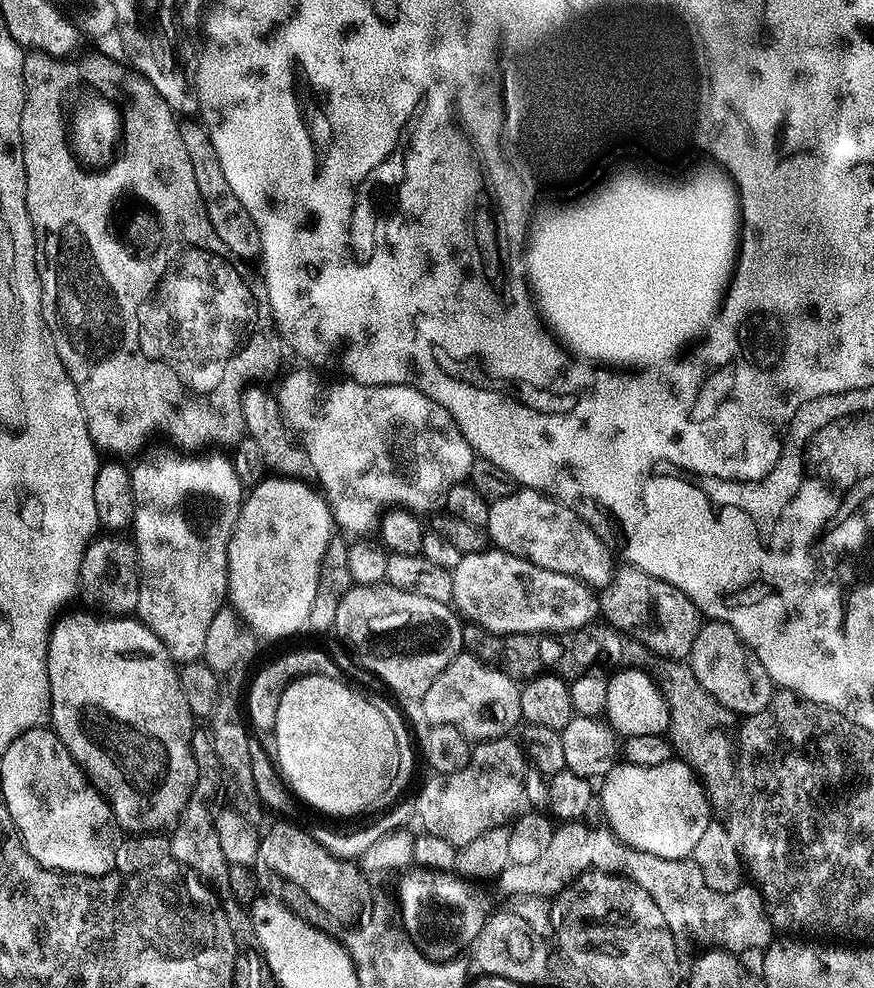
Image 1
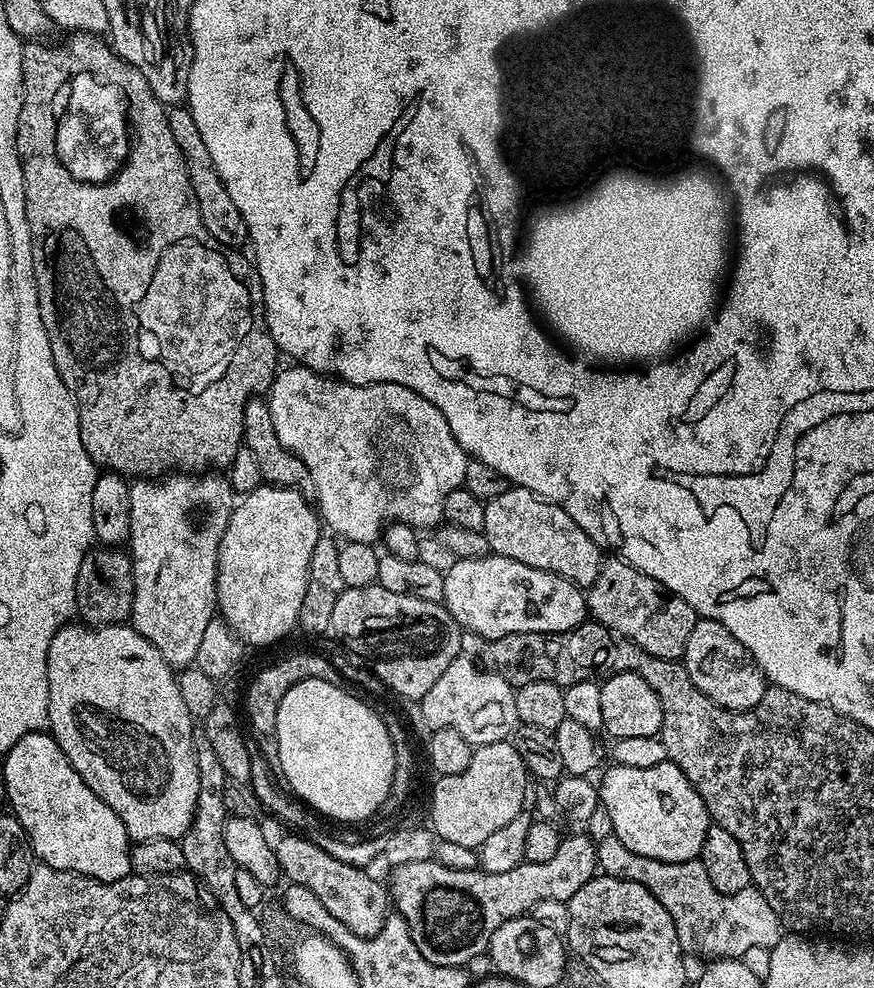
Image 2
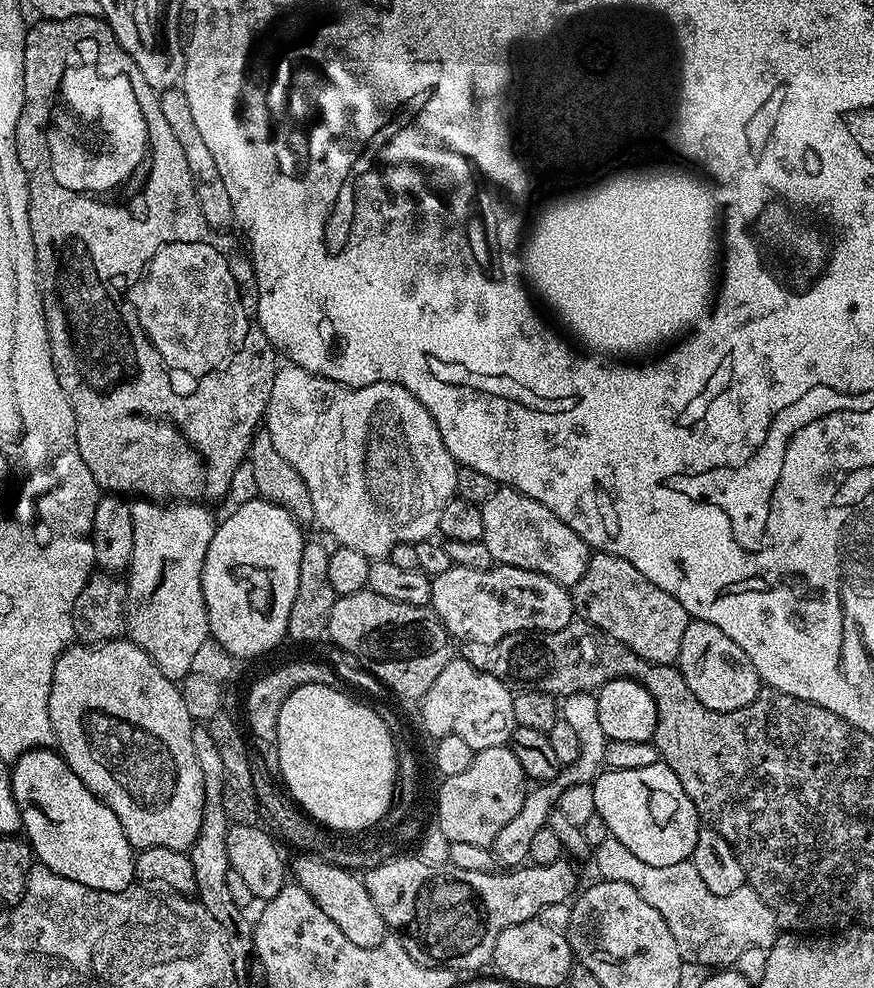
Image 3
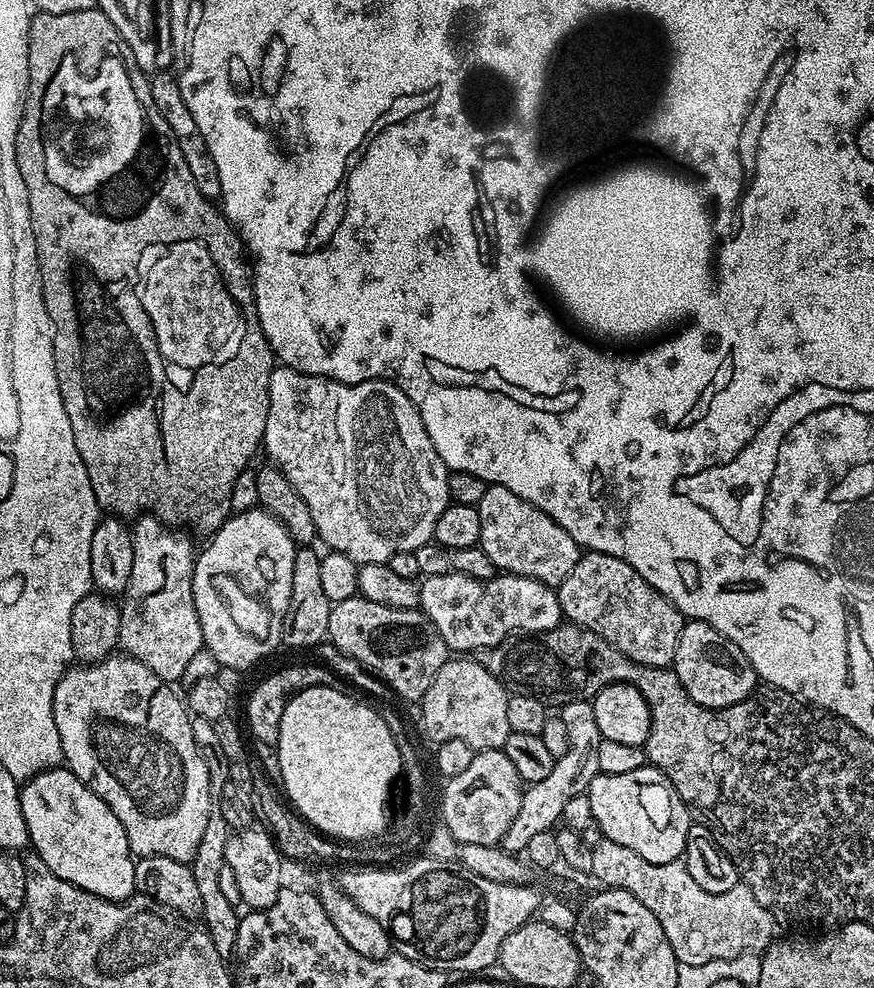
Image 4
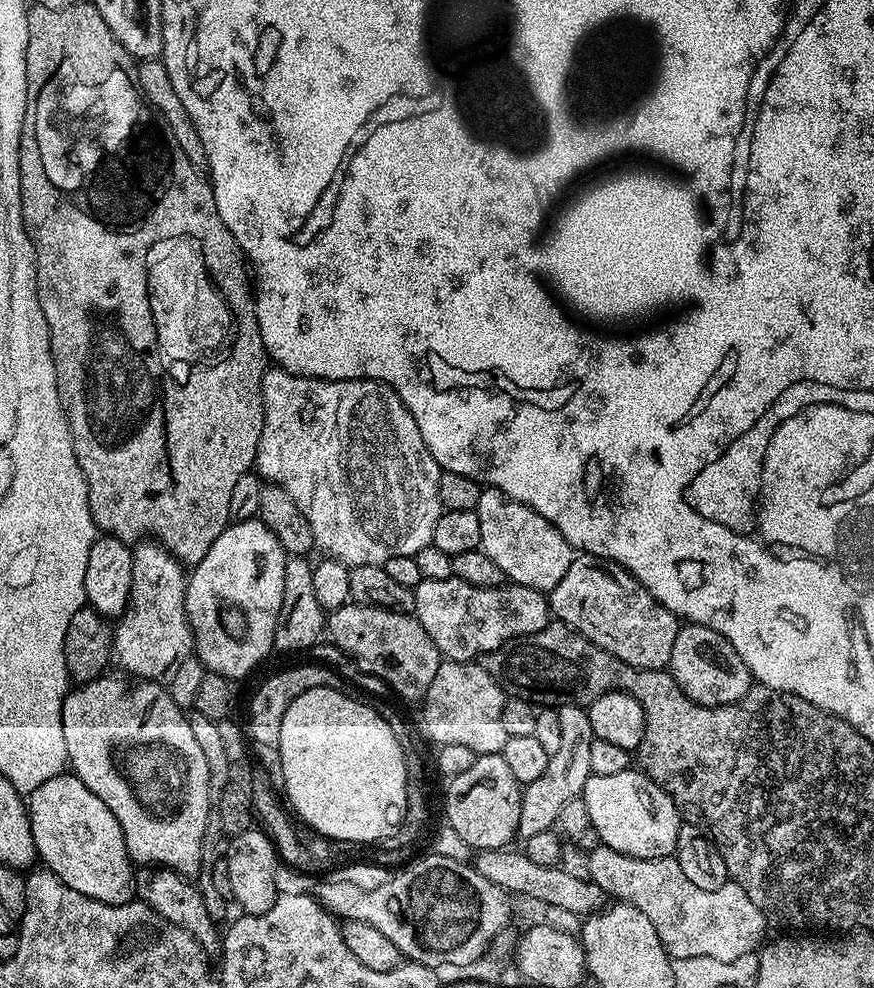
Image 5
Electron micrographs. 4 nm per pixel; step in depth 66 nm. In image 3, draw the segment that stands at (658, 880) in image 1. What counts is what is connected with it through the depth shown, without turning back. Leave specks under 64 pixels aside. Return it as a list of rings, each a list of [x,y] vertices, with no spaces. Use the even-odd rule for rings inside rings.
[[[605,835],[603,839],[594,848],[599,875],[605,880],[634,886],[634,890],[662,914],[666,926],[670,926],[670,934],[674,934],[674,942],[678,942],[678,954],[683,963],[732,966],[746,954],[746,950],[769,949],[776,941],[776,916],[752,888],[745,886],[734,890],[734,894],[719,896],[706,890],[706,882],[702,882],[702,874],[698,874],[691,860],[683,860],[674,866],[650,866],[650,862],[634,858],[634,854],[614,837]]]

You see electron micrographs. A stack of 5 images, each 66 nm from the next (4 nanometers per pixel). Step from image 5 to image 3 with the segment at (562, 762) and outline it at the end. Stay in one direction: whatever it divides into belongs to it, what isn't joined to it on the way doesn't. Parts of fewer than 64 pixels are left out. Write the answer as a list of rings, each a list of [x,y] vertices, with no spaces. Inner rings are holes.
[[[579,692],[563,697],[558,708],[559,715],[578,734],[578,758],[574,762],[563,765],[562,771],[554,782],[544,782],[533,787],[528,797],[522,802],[522,810],[510,818],[507,828],[498,830],[498,838],[494,838],[491,844],[492,854],[505,869],[515,870],[528,860],[532,839],[538,834],[538,830],[548,827],[548,819],[553,809],[557,807],[564,789],[575,784],[591,784],[600,775],[605,767],[604,755],[608,745],[608,736],[602,734],[602,725],[598,718],[598,702],[591,692]]]

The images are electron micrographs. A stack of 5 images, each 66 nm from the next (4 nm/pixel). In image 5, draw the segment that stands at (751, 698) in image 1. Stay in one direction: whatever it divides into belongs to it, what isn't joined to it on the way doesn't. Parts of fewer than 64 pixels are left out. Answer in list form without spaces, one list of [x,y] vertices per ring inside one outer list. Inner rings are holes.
[[[685,623],[678,630],[678,638],[674,638],[674,650],[670,653],[667,671],[671,672],[674,682],[694,702],[707,708],[721,708],[727,704],[738,702],[742,694],[754,687],[752,672],[742,662],[738,650],[722,638],[714,630],[704,624]]]

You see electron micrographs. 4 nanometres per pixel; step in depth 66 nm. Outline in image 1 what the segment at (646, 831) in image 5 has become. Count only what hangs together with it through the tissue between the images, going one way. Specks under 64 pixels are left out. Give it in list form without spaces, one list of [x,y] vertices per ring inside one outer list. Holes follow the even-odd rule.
[[[673,758],[662,762],[662,766],[634,766],[627,762],[617,763],[616,767],[603,777],[601,786],[598,788],[598,804],[604,807],[604,816],[608,819],[607,827],[614,833],[617,841],[623,842],[629,848],[637,848],[642,850],[646,854],[654,854],[658,858],[670,858],[671,860],[687,860],[693,855],[692,851],[696,847],[699,849],[701,845],[705,843],[706,837],[709,835],[710,829],[708,829],[708,823],[711,822],[712,816],[714,817],[714,809],[709,801],[708,793],[705,792],[703,784],[700,782],[700,777],[692,771],[692,768],[685,764],[683,760],[679,758]]]

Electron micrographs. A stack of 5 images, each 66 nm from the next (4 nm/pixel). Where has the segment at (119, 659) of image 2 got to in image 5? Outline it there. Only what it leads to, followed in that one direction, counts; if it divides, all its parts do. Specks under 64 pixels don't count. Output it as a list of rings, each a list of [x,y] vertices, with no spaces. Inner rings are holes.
[[[105,674],[96,680],[89,680],[87,684],[73,687],[64,698],[62,706],[62,734],[66,737],[66,754],[71,771],[83,782],[86,787],[114,814],[122,830],[124,845],[128,856],[140,866],[159,866],[161,868],[173,868],[181,876],[195,877],[201,871],[200,859],[204,856],[204,835],[208,832],[208,819],[214,816],[214,793],[211,791],[210,769],[206,764],[206,757],[198,746],[191,729],[191,722],[185,709],[179,708],[171,697],[169,689],[163,684],[156,684],[153,680],[129,678],[124,674],[111,676]]]

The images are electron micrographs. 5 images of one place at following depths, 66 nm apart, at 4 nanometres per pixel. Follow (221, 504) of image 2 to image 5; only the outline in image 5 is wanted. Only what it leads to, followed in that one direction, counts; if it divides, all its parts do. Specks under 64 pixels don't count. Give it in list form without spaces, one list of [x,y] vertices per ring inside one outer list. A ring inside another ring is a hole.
[[[140,542],[132,548],[132,581],[130,582],[130,594],[128,595],[128,604],[124,607],[124,612],[115,621],[114,631],[112,634],[112,654],[114,664],[117,664],[117,669],[123,670],[129,677],[139,678],[142,680],[153,680],[156,684],[167,685],[177,673],[178,666],[193,655],[194,645],[192,642],[192,627],[188,621],[186,614],[186,606],[184,605],[184,590],[186,587],[186,568],[181,564],[163,544],[159,542]]]

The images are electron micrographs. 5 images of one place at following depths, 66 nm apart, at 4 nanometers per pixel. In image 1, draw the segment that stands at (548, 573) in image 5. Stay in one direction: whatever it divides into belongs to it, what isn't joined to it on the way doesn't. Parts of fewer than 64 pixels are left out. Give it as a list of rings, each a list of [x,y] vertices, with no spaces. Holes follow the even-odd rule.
[[[517,487],[514,494],[506,498],[498,498],[488,505],[488,523],[486,536],[501,552],[509,552],[526,562],[534,562],[534,566],[542,566],[542,570],[554,570],[558,574],[573,576],[593,590],[602,590],[611,582],[614,575],[612,564],[613,549],[604,543],[602,537],[594,534],[594,530],[574,510],[545,492],[535,492],[532,488]]]

